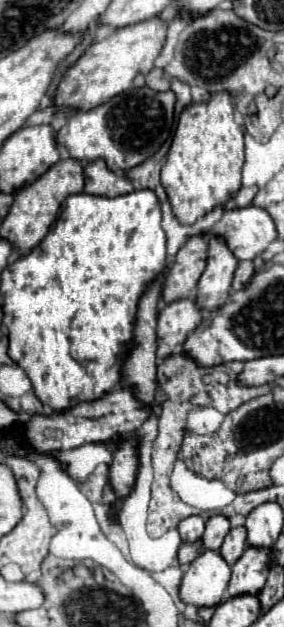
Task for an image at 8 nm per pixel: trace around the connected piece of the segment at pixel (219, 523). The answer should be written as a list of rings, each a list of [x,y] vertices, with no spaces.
[[[217,514],[217,516],[209,518],[207,524],[205,524],[205,532],[201,536],[203,546],[207,550],[219,550],[223,540],[225,540],[225,536],[227,536],[227,532],[229,532],[229,520],[225,516]]]

